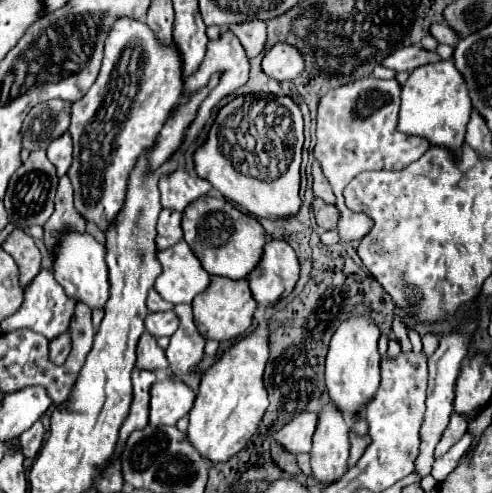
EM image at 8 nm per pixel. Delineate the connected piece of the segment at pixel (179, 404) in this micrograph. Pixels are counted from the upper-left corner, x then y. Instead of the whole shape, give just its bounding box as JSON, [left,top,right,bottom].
[150,379,194,425]

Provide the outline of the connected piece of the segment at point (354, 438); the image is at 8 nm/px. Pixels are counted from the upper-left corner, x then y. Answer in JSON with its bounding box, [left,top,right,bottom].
[348,431,370,468]

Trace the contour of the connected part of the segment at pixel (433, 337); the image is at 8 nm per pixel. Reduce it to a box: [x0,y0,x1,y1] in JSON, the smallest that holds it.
[422,332,439,357]

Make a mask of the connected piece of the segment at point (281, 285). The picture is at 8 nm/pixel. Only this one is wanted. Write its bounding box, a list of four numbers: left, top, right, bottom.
[248,239,298,307]

